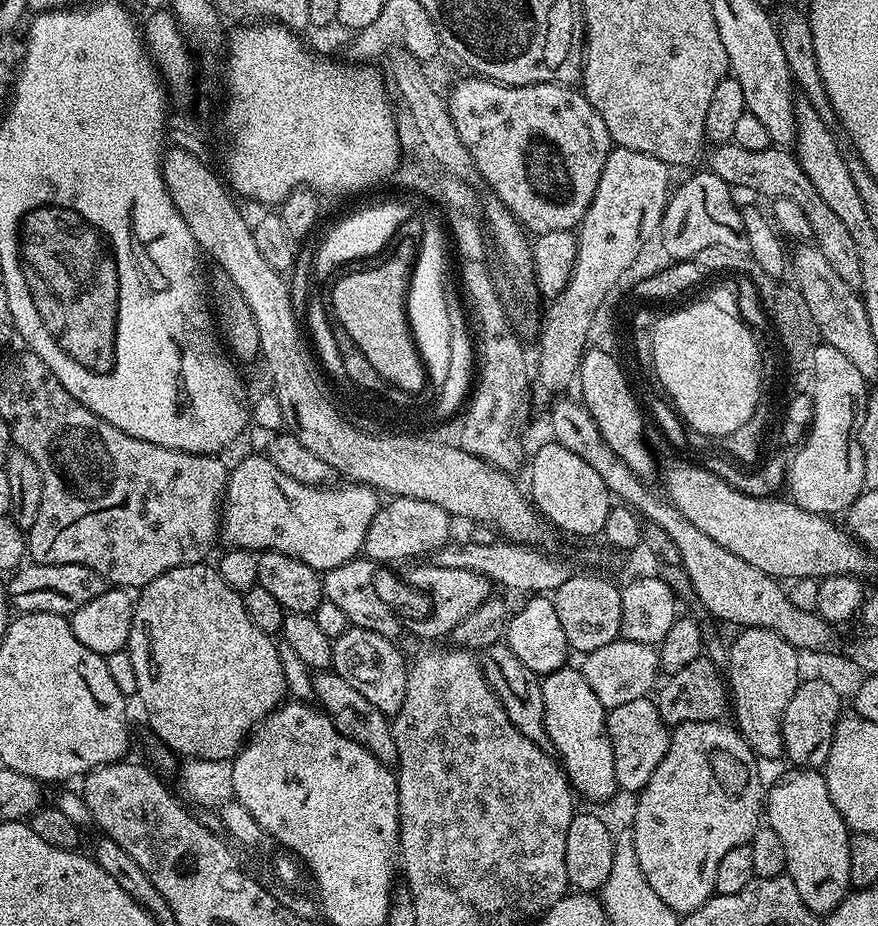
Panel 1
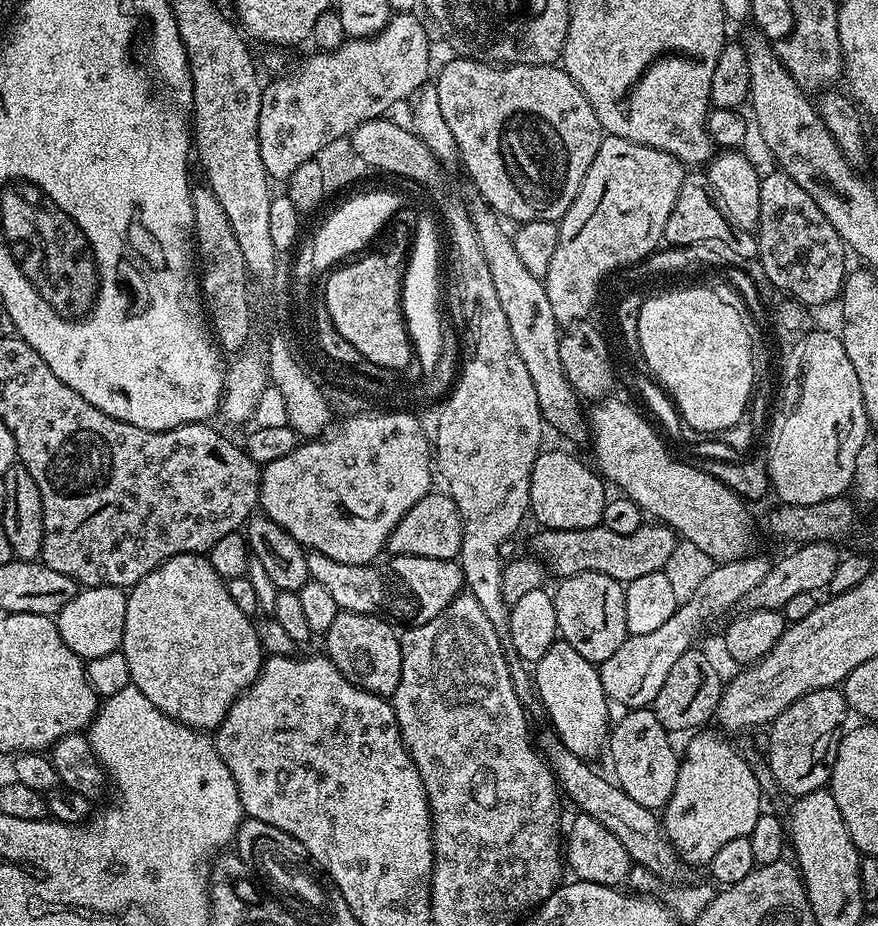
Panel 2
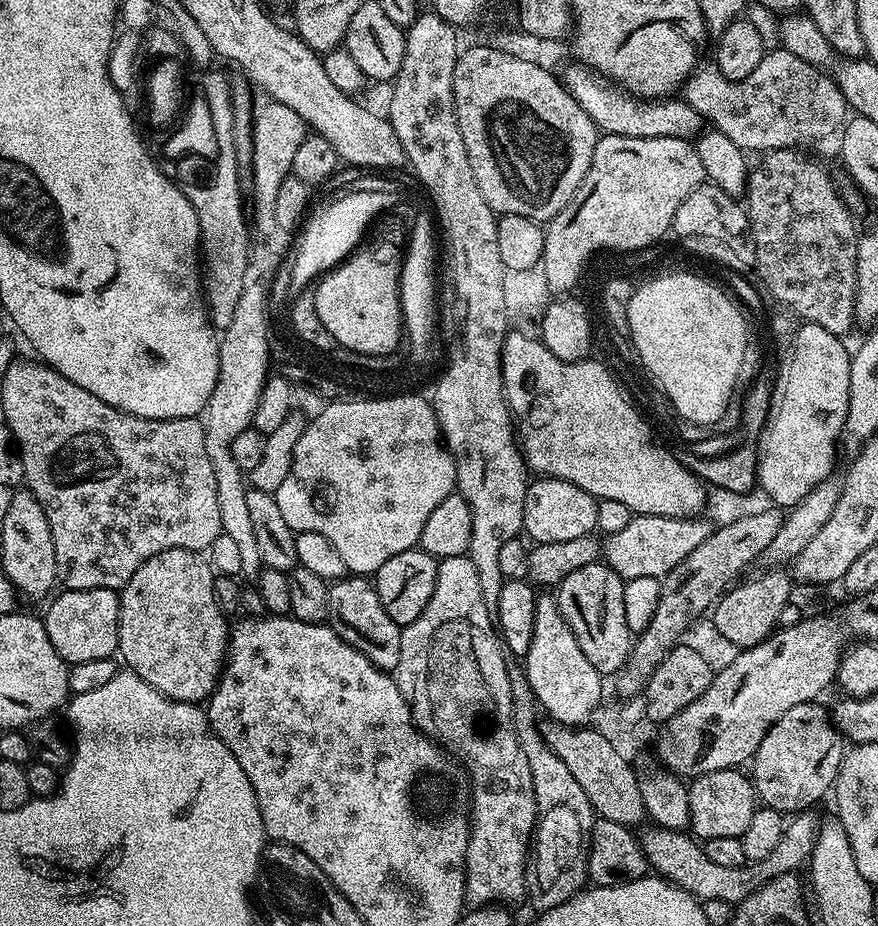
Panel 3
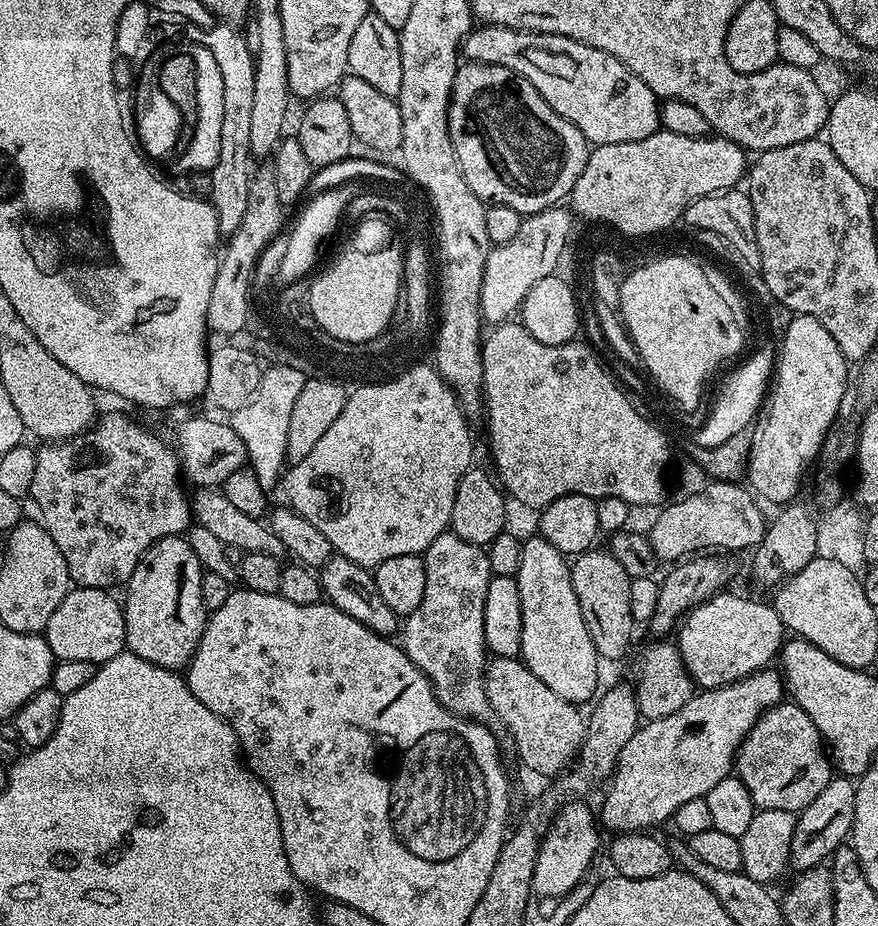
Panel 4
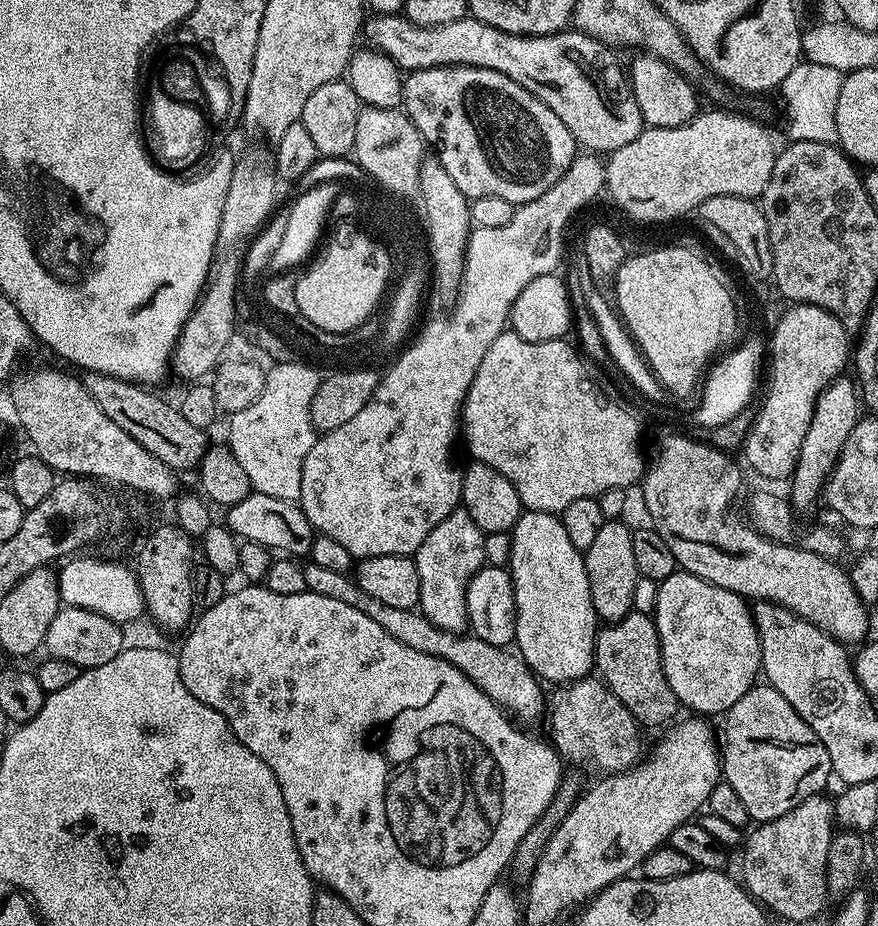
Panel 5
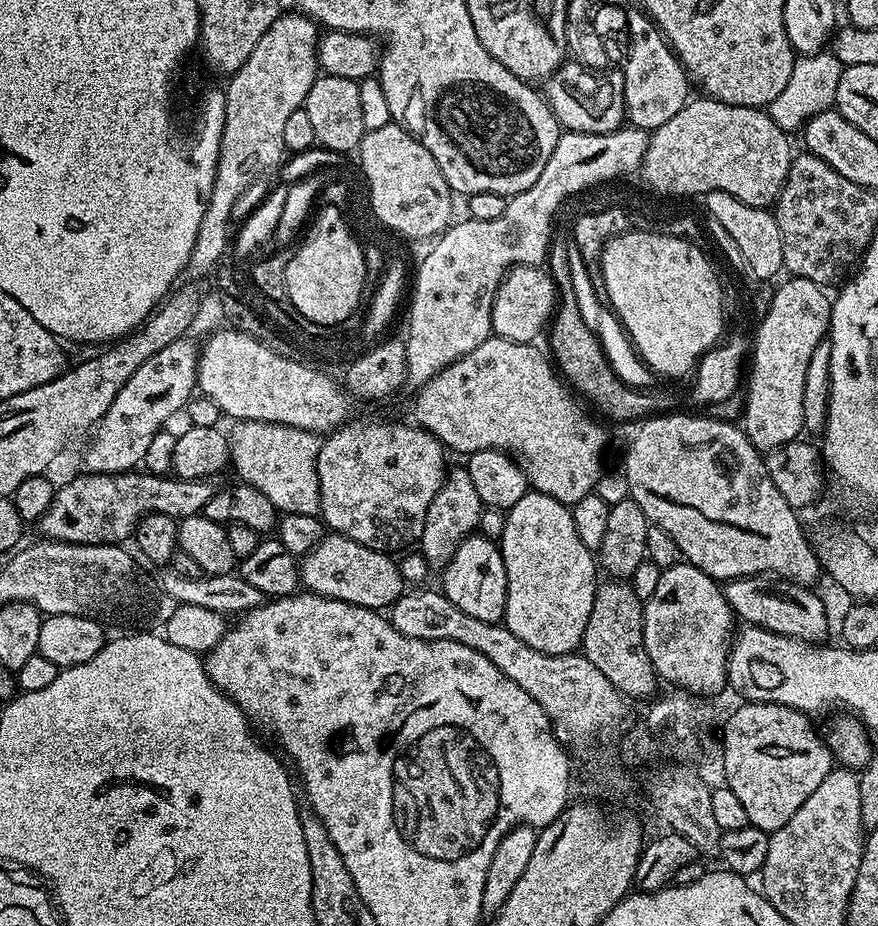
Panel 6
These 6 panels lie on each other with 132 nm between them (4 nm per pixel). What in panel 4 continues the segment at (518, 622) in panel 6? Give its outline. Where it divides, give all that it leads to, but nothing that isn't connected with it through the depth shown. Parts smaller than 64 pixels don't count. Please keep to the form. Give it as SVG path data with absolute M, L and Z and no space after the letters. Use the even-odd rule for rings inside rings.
M532 534L524 540L522 566L518 566L516 581L522 598L520 656L525 666L542 678L542 682L546 682L558 698L566 698L566 702L577 706L587 705L597 695L598 657L590 630L586 630L586 622L582 618L582 606L578 606L578 594L574 594L569 561L554 550L550 542L543 540L539 534Z

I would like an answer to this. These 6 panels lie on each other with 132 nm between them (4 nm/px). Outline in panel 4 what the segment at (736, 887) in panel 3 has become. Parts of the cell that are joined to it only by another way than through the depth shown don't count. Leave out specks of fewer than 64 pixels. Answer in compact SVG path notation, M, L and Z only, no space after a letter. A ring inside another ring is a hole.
M836 774L819 792L818 798L814 798L810 806L799 812L794 826L794 838L790 838L788 855L791 867L796 868L797 873L805 872L807 868L821 867L851 837L855 797L856 784L849 777Z

